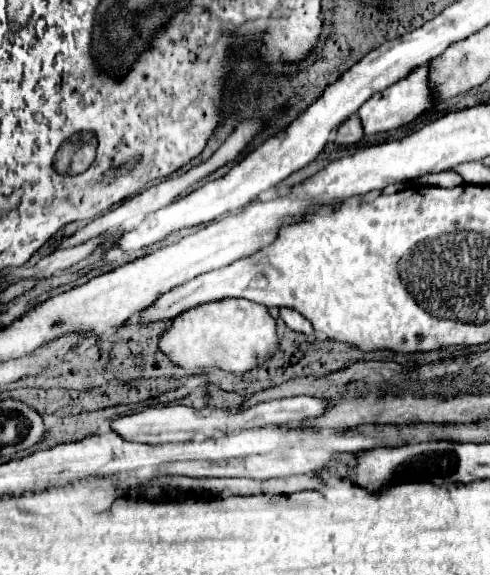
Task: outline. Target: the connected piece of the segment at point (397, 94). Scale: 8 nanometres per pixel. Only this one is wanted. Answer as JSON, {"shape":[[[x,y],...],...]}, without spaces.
{"shape":[[[422,65],[422,67],[414,69],[406,79],[400,79],[398,83],[390,85],[386,91],[368,99],[358,109],[358,113],[360,113],[362,125],[364,125],[364,133],[372,135],[372,133],[384,133],[384,131],[396,129],[400,125],[406,125],[406,123],[414,121],[418,115],[426,113],[432,105],[434,105],[434,87],[430,83],[430,67]]]}

